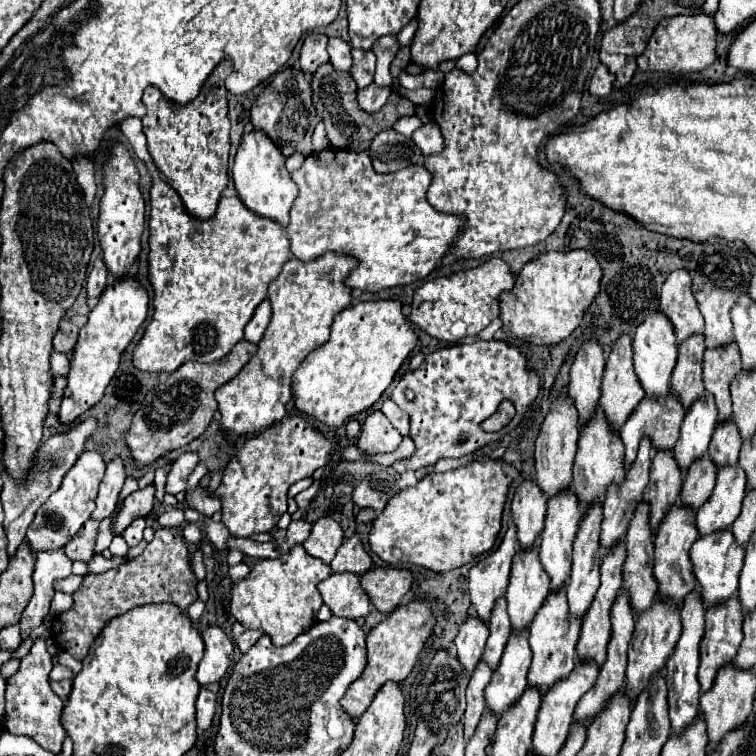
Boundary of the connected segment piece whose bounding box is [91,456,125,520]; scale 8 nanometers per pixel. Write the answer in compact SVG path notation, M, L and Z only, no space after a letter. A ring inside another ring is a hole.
M115 456L113 460L107 462L107 472L105 478L99 486L99 496L97 496L97 508L93 510L91 518L95 520L103 520L107 516L111 516L111 512L115 510L119 492L123 488L125 482L125 464L119 456Z

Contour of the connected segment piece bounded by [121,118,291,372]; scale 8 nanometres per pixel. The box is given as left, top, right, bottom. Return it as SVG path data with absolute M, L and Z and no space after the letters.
M125 118L121 122L121 130L131 142L137 158L147 162L149 172L153 176L153 186L149 192L151 194L149 280L155 290L153 298L155 314L143 338L133 350L133 364L143 372L173 372L189 360L217 362L223 356L227 356L239 340L243 340L243 328L251 320L255 308L267 298L269 282L281 272L283 264L291 258L289 238L281 228L281 224L275 224L275 220L249 212L237 194L223 196L219 200L215 216L211 216L209 220L199 220L191 216L185 210L179 194L167 182L159 180L159 174L155 172L155 166L151 164L147 152L147 140L141 130L141 120Z

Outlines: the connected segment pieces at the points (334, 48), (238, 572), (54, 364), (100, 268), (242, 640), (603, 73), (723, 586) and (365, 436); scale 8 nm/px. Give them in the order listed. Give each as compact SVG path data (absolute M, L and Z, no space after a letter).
M329 38L327 52L329 52L329 56L331 56L329 62L331 62L337 70L347 72L347 70L353 66L349 42L345 42L345 40L341 40L341 38Z
M241 562L231 567L231 569L229 570L229 577L233 582L238 582L246 578L249 575L250 571L251 569L249 568L249 566L246 563Z
M53 352L51 354L51 372L55 376L65 376L65 372L69 370L69 360L65 354L59 354L59 352Z
M97 258L95 266L89 274L89 280L87 280L89 298L97 298L103 292L103 288L107 286L107 278L109 278L109 272L105 272L105 262L101 258Z
M235 622L233 624L233 638L235 638L239 650L241 652L247 652L261 638L261 632L259 630L247 630L243 624Z
M599 64L597 70L593 72L591 76L591 84L589 84L589 92L595 94L595 96L609 96L611 90L613 90L613 74L603 66Z
M731 530L713 532L709 536L699 538L697 544L693 544L693 548L691 548L693 574L699 582L699 594L707 606L717 606L737 594L739 572L743 568L743 556L745 556L745 550L735 544Z
M373 410L361 428L361 436L357 446L369 454L377 452L393 452L401 444L401 434L389 418L381 410Z

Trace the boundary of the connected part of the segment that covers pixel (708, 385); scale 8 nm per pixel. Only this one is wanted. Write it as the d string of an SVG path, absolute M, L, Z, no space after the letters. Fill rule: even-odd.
M735 342L705 352L703 382L705 390L715 398L715 404L719 408L719 422L727 422L731 418L729 384L733 382L733 376L737 376L739 370L741 370L741 358Z

